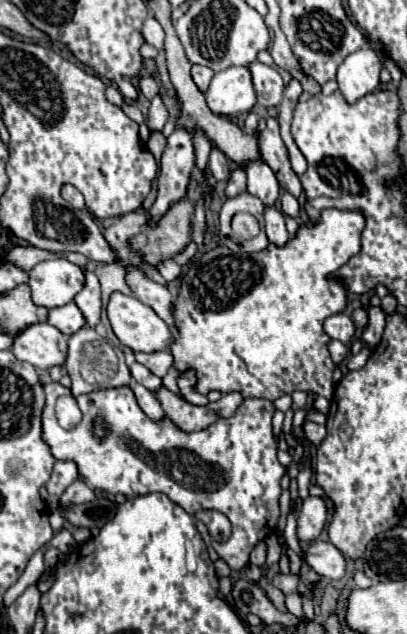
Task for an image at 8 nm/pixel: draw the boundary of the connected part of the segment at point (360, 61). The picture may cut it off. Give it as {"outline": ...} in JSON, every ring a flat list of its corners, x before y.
{"outline":[[363,47,349,55,337,69,337,83,343,99,355,103,379,85,381,59,371,47]]}

